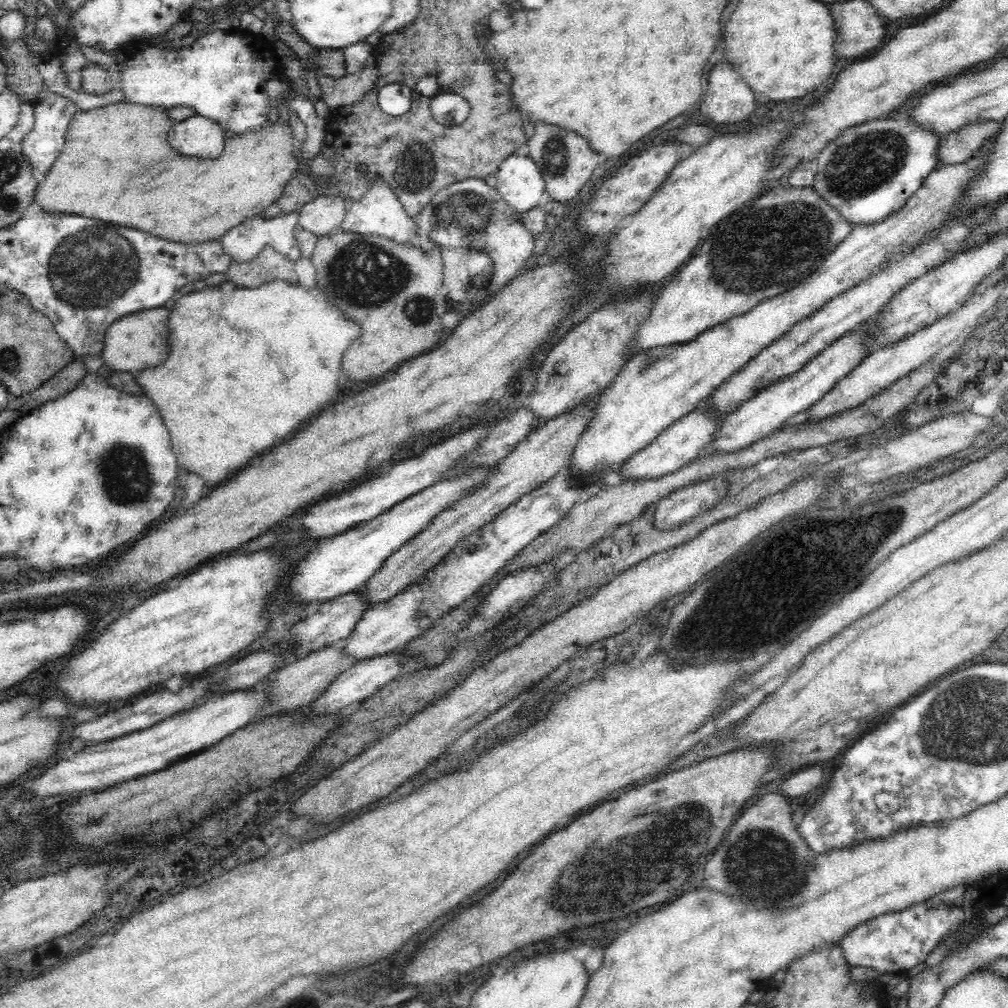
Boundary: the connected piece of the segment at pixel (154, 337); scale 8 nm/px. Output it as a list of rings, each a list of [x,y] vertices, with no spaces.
[[[158,307],[148,311],[133,312],[110,324],[105,332],[105,346],[101,351],[103,362],[119,372],[138,372],[138,370],[152,368],[152,366],[158,366],[160,362],[164,362],[164,358],[168,356],[168,326],[166,326],[166,322],[169,320],[169,311],[166,307]]]

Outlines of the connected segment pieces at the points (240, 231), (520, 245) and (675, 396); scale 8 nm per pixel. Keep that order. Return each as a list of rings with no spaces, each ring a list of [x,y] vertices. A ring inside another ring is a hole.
[[[299,210],[282,216],[274,216],[274,218],[266,218],[264,213],[253,215],[244,220],[242,224],[230,228],[228,232],[223,234],[220,238],[222,248],[232,257],[232,262],[236,261],[236,263],[253,261],[260,254],[260,251],[267,246],[272,247],[288,260],[298,260],[301,258],[300,248],[297,247],[294,233],[299,217],[298,212]]]
[[[466,179],[439,190],[423,208],[423,211],[413,218],[417,226],[416,235],[421,238],[420,248],[422,251],[430,251],[438,246],[430,238],[430,232],[436,226],[436,204],[440,204],[444,198],[450,198],[450,194],[454,194],[454,192],[476,192],[478,196],[486,198],[490,202],[490,206],[492,206],[492,218],[490,218],[486,230],[476,232],[474,240],[470,240],[469,247],[476,248],[478,254],[465,256],[466,270],[468,272],[462,272],[462,294],[468,298],[466,301],[472,306],[482,306],[482,302],[494,299],[498,292],[507,284],[510,284],[522,270],[528,269],[526,260],[534,255],[534,240],[536,236],[520,222],[516,212],[504,202],[493,181]],[[480,234],[484,234],[484,238]]]
[[[996,134],[988,136],[982,140],[975,154],[965,162],[954,165],[944,165],[934,168],[924,180],[921,187],[907,200],[906,204],[888,216],[886,220],[881,220],[876,224],[866,224],[854,226],[852,232],[840,243],[834,250],[826,256],[822,264],[813,271],[808,278],[804,278],[798,286],[794,286],[789,291],[782,292],[781,295],[762,300],[756,307],[740,316],[734,316],[733,319],[726,320],[716,327],[709,328],[708,331],[700,332],[695,340],[685,344],[672,344],[668,347],[656,347],[654,350],[641,351],[626,364],[626,368],[615,377],[603,391],[598,395],[599,400],[595,400],[595,413],[587,422],[587,427],[579,436],[575,444],[574,452],[568,460],[570,464],[582,472],[588,480],[592,480],[588,486],[596,484],[596,478],[604,476],[602,472],[612,468],[618,470],[622,460],[629,459],[634,453],[646,448],[661,432],[664,432],[671,424],[681,420],[684,416],[692,413],[695,409],[702,406],[702,402],[708,400],[709,396],[726,382],[730,376],[738,374],[750,360],[754,360],[762,350],[770,346],[774,341],[780,340],[793,326],[796,326],[801,320],[812,316],[817,310],[820,310],[828,301],[837,297],[839,294],[854,288],[859,282],[868,278],[876,272],[878,266],[883,262],[888,262],[891,258],[899,258],[906,251],[915,250],[919,241],[926,237],[926,232],[930,228],[938,228],[946,216],[950,216],[950,204],[958,200],[958,192],[962,191],[962,184],[982,168],[982,152],[986,148],[991,148],[995,144]]]

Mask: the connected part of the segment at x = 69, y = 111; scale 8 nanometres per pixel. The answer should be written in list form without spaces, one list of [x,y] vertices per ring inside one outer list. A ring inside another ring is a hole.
[[[43,88],[38,95],[38,98],[33,102],[35,125],[25,137],[23,142],[17,148],[30,161],[33,170],[38,170],[42,174],[49,171],[50,166],[54,164],[54,160],[64,148],[65,134],[69,127],[71,117],[79,109],[74,102],[61,94],[49,91]]]

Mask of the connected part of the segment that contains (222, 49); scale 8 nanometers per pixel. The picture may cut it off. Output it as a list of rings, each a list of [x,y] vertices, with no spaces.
[[[213,30],[209,34],[196,39],[190,48],[183,47],[182,50],[170,50],[162,52],[158,48],[150,48],[142,54],[136,54],[134,60],[125,62],[122,71],[122,90],[125,99],[132,104],[144,106],[158,105],[165,109],[174,107],[190,107],[194,114],[205,116],[221,125],[223,132],[233,132],[235,135],[258,130],[269,119],[269,114],[277,112],[280,105],[288,107],[302,122],[306,124],[306,142],[302,148],[303,158],[312,159],[321,147],[322,134],[325,131],[326,121],[316,115],[314,105],[308,101],[302,90],[292,90],[288,80],[289,75],[280,72],[280,65],[273,48],[273,41],[266,39],[262,34],[254,34],[240,30],[225,32]]]

